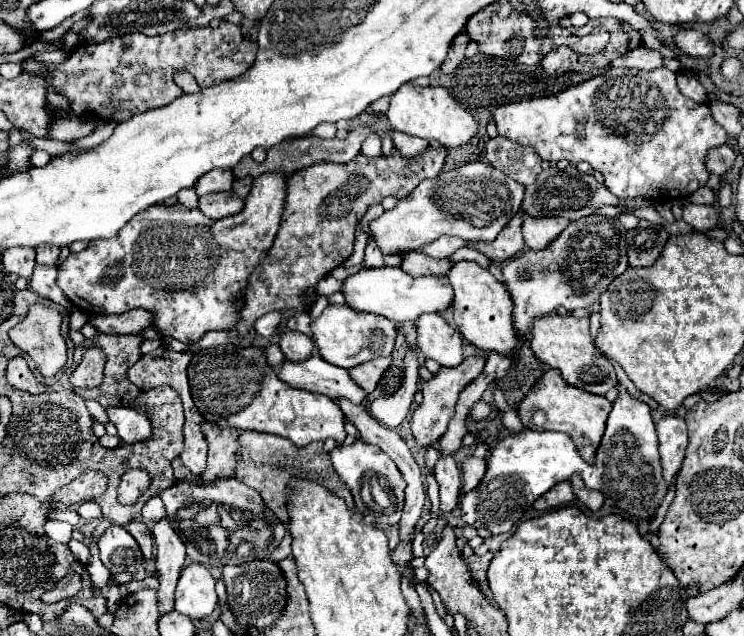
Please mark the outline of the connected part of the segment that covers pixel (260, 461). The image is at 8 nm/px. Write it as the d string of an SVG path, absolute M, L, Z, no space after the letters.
M241 432L239 444L241 444L241 450L239 450L239 460L237 460L237 480L255 488L261 494L263 502L283 522L287 522L287 508L285 508L285 494L283 492L285 492L287 480L293 476L317 480L319 484L327 486L331 492L339 494L353 508L353 496L351 496L349 488L341 482L337 472L333 470L331 458L323 450L323 442L313 442L313 444L307 444L305 448L297 448L291 440L285 440L281 436L263 434L263 432Z

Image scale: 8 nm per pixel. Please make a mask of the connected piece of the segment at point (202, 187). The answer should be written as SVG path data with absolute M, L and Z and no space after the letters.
M231 168L229 170L213 170L205 176L201 176L201 180L197 180L195 192L197 192L197 196L211 194L211 192L225 192L225 190L233 188L233 182L235 182L235 176L233 176Z

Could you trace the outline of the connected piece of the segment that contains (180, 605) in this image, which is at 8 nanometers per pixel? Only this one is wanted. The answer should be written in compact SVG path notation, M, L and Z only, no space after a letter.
M189 564L181 570L175 590L175 610L191 618L205 618L217 606L215 580L201 564Z

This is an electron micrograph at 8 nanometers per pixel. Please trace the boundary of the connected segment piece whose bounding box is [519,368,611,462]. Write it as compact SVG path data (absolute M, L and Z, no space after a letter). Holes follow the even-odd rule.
M549 368L519 404L519 416L521 416L521 422L525 428L565 432L575 442L575 448L581 454L581 458L585 458L587 462L593 462L593 454L605 432L605 420L607 420L609 412L611 412L611 402L605 396L593 396L581 388L573 388L573 386L565 384L565 380L561 380L561 374L557 372L557 368ZM537 408L541 408L547 416L547 422L541 428L535 428L531 422L531 414Z

